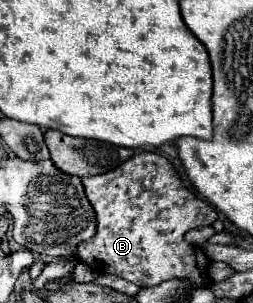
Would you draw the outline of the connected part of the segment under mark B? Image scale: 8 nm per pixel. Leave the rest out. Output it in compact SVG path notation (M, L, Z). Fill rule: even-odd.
M139 153L129 161L121 163L117 169L93 175L83 179L85 193L97 213L97 233L93 239L85 241L77 249L77 259L93 267L97 273L113 273L127 281L137 283L139 287L153 287L170 279L189 279L199 287L209 285L209 259L201 251L201 247L193 247L185 243L185 233L193 227L213 225L217 219L217 211L205 199L197 197L177 175L175 167L169 159L157 153Z

